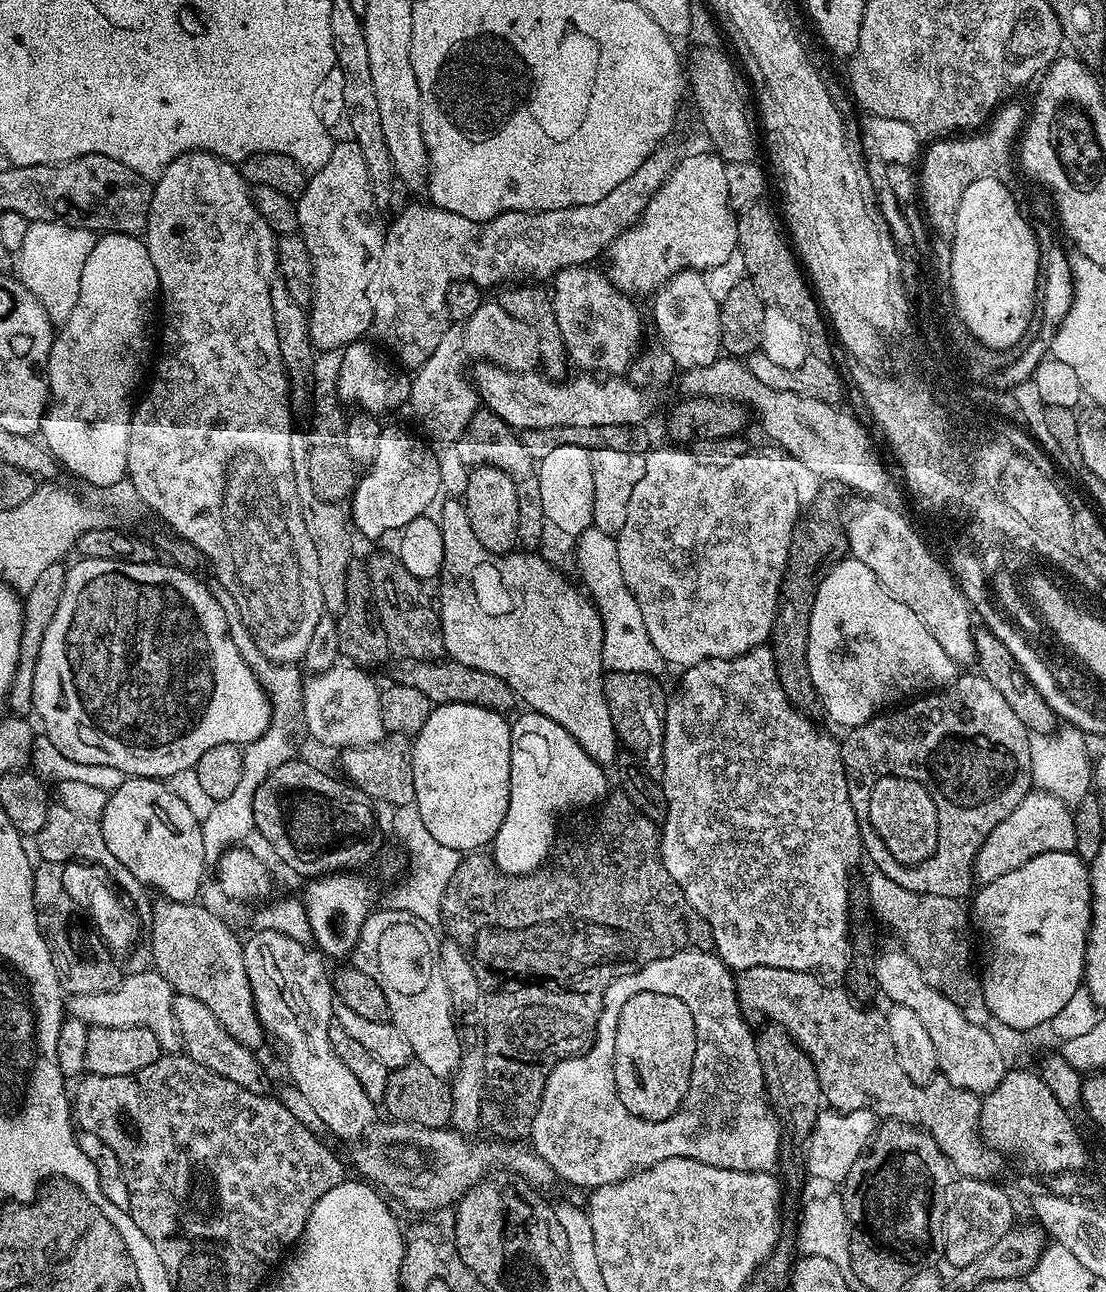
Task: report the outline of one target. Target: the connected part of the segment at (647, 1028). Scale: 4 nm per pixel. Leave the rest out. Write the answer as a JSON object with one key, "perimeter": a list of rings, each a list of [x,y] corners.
{"perimeter":[[[643,991],[636,994],[622,1006],[622,1013],[619,1014],[618,1035],[615,1039],[615,1064],[616,1073],[622,1077],[623,1084],[617,1085],[617,1090],[622,1104],[626,1110],[634,1117],[640,1117],[646,1121],[664,1121],[680,1108],[680,1104],[685,1098],[686,1090],[689,1089],[690,1078],[692,1077],[693,1058],[697,1048],[697,1032],[694,1030],[694,1018],[692,1008],[686,1006],[680,998],[670,994],[658,994],[656,991]]]}

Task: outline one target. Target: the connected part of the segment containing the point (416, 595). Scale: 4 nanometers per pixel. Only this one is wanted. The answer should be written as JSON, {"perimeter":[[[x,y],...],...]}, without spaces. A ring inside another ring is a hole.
{"perimeter":[[[376,552],[367,557],[366,567],[372,583],[372,603],[376,606],[380,624],[386,630],[391,655],[401,656],[404,662],[441,659],[445,650],[440,614],[433,597],[431,600],[424,593],[422,580],[410,574],[392,552]]]}

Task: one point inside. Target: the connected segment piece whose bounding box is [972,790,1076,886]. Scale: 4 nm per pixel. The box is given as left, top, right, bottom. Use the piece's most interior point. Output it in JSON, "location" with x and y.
{"location":[1041,823]}

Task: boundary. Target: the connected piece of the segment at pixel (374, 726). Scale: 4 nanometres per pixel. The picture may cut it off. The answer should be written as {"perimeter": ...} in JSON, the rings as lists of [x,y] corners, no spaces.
{"perimeter":[[[337,666],[329,668],[326,672],[317,672],[307,681],[303,689],[304,713],[303,723],[307,735],[310,734],[324,748],[361,748],[377,744],[379,740],[385,739],[386,733],[382,726],[382,714],[380,713],[380,688],[371,680],[369,673],[359,666]]]}

